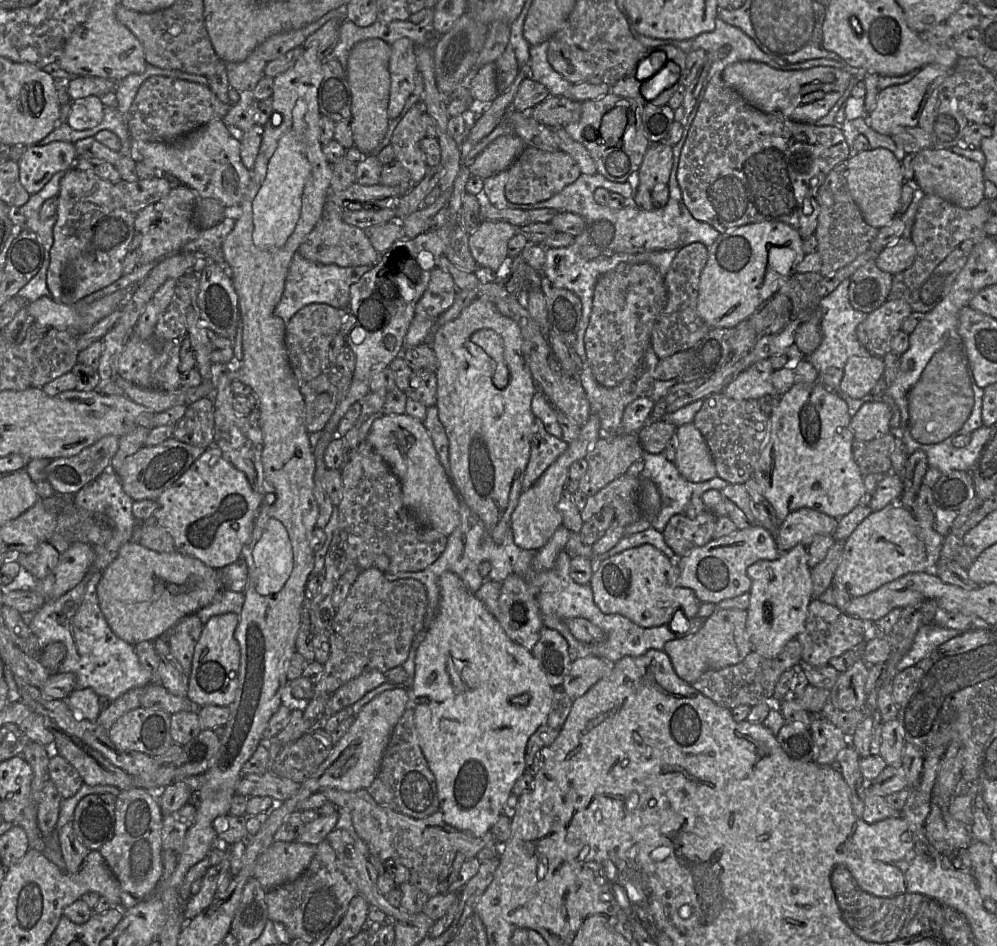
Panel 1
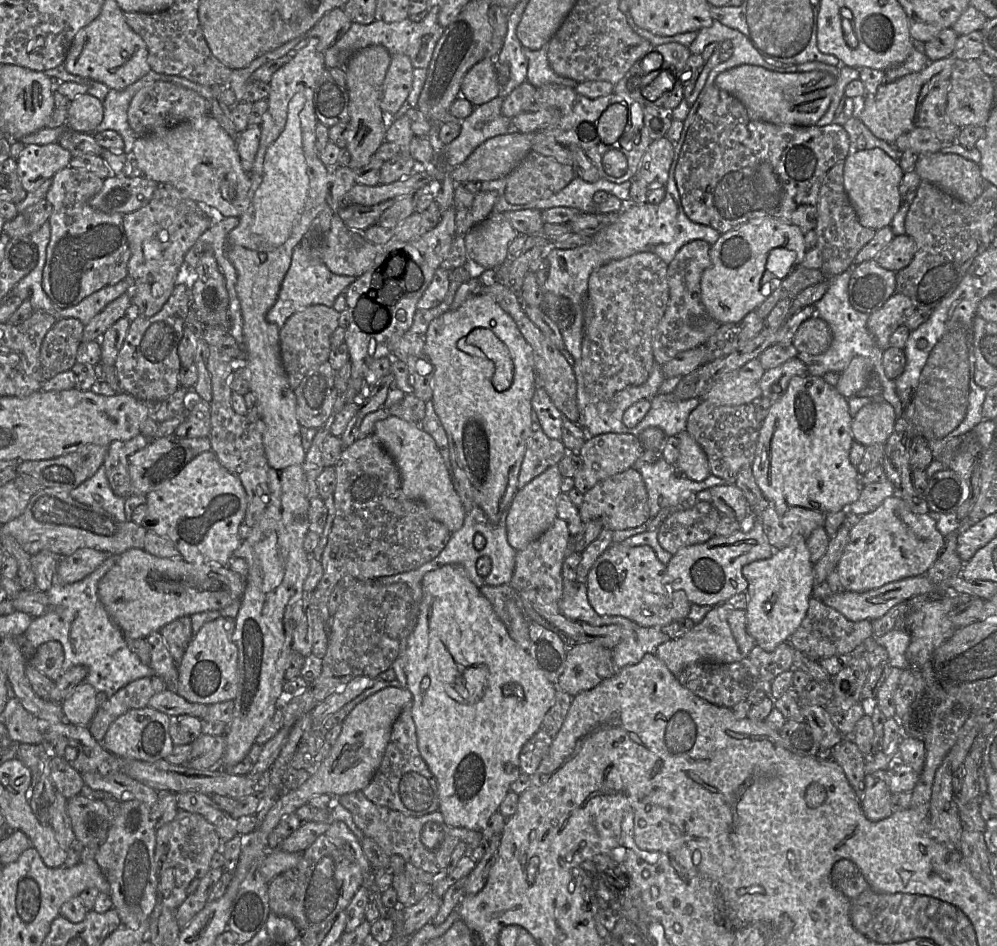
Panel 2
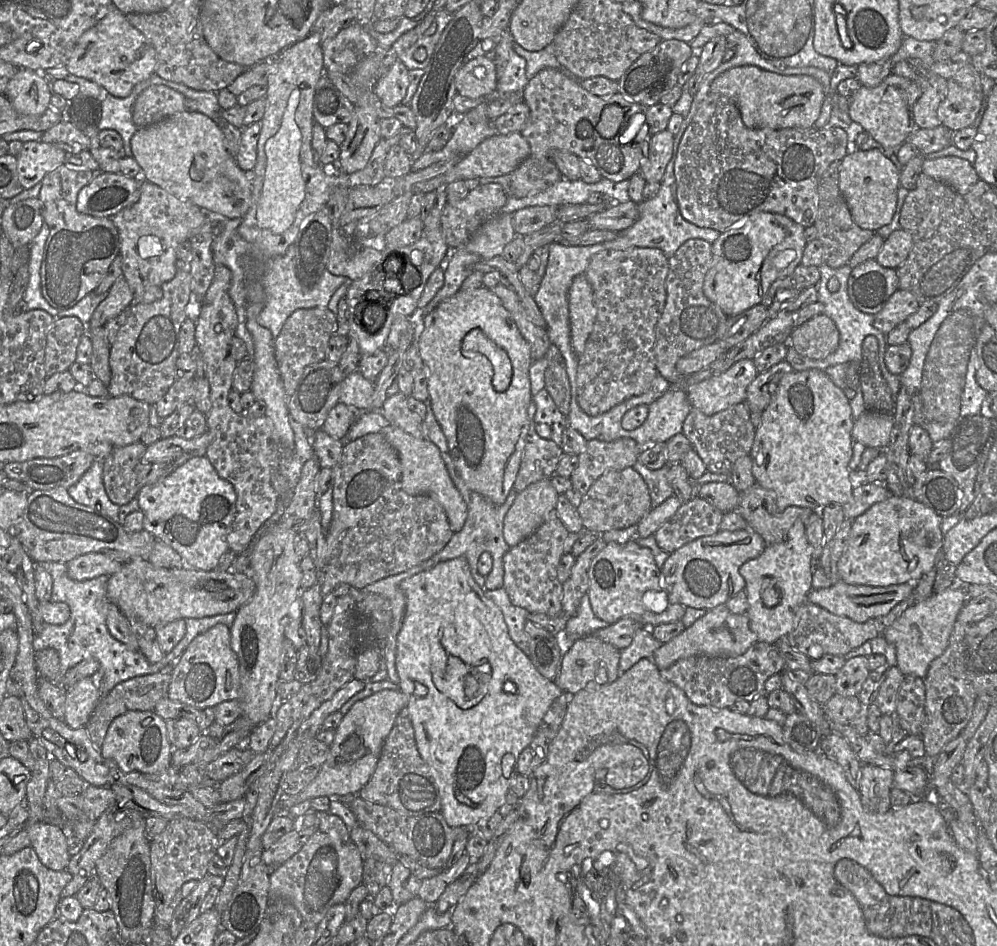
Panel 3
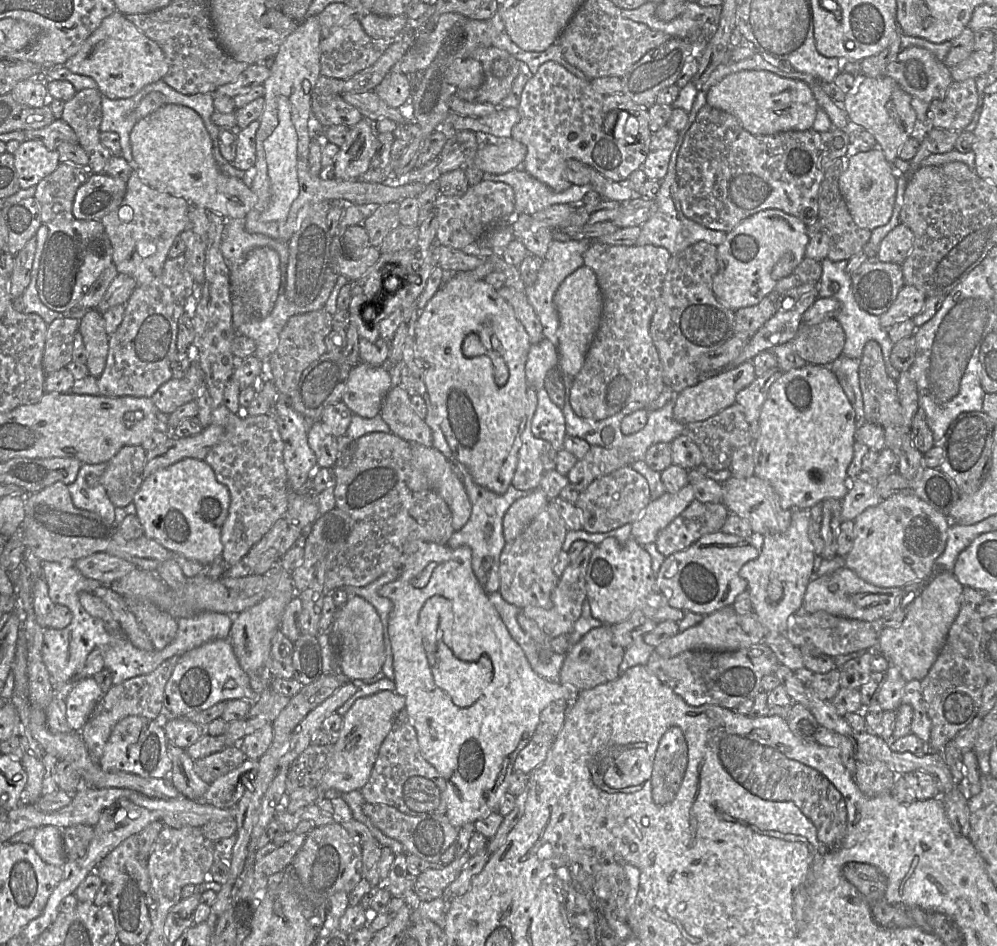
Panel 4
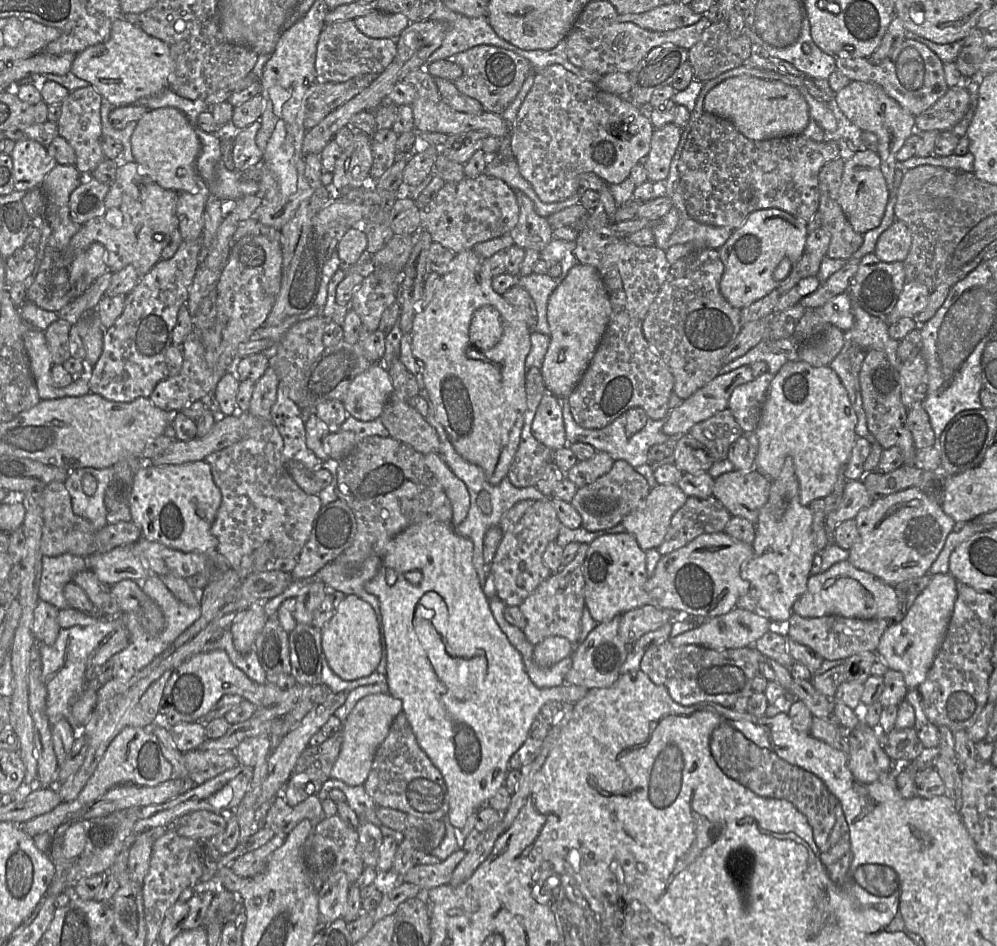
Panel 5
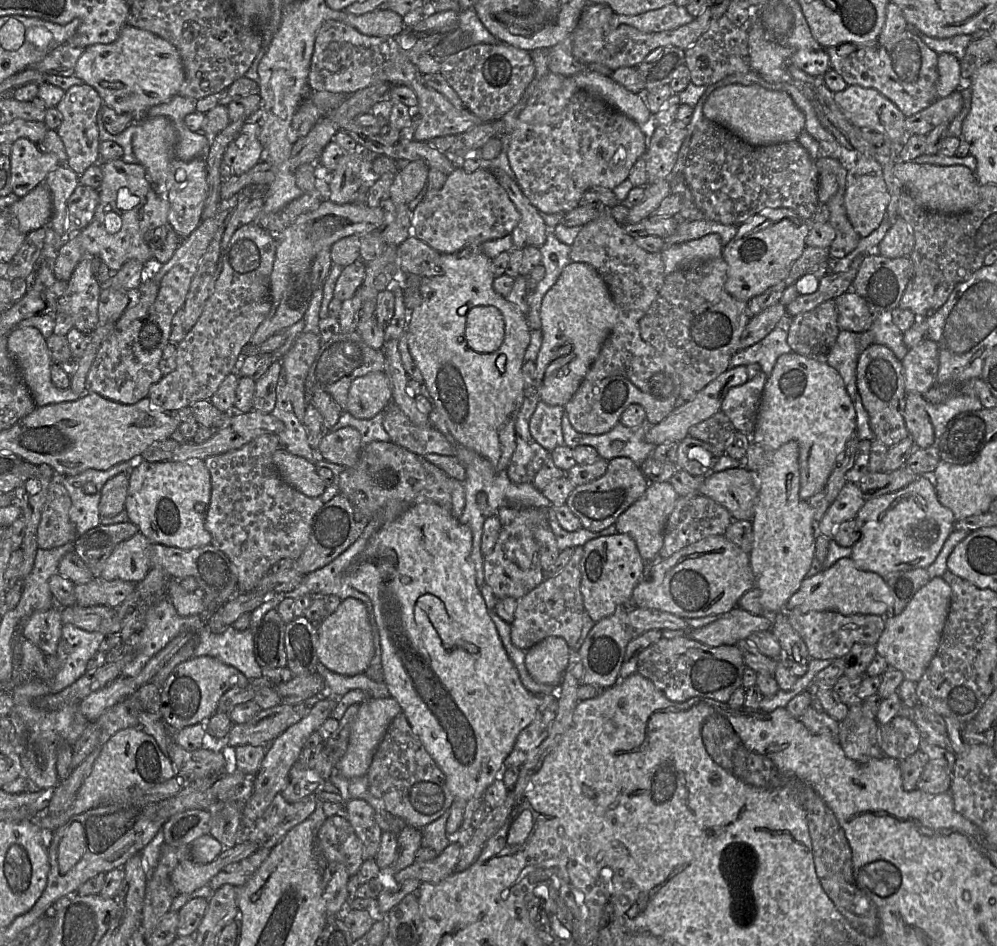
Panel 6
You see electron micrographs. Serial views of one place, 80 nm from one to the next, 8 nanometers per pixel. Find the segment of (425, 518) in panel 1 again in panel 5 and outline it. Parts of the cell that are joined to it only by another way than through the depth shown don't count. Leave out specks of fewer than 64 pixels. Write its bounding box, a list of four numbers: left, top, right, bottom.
[425,453,470,528]

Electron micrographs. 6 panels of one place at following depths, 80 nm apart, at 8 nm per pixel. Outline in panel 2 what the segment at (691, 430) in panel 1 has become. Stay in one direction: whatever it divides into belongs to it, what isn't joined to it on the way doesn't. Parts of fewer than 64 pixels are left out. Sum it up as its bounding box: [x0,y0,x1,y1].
[676,430,710,482]

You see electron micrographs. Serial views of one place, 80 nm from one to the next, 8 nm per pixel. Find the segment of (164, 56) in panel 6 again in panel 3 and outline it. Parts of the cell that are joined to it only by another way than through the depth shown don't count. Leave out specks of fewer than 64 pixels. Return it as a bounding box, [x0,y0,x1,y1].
[64,4,156,98]

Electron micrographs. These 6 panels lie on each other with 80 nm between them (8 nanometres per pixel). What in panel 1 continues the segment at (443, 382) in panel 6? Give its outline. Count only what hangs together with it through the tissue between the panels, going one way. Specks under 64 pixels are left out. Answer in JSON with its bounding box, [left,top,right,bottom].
[430,299,538,544]

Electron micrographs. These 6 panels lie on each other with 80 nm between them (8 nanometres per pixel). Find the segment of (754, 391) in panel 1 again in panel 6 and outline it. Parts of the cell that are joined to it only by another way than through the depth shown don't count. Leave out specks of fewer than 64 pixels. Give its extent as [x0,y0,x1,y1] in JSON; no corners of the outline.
[645,366,749,445]

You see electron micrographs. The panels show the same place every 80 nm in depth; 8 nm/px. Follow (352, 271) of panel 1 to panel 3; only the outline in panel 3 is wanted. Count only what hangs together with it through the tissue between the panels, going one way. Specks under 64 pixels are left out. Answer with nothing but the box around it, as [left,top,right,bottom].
[257,245,349,339]

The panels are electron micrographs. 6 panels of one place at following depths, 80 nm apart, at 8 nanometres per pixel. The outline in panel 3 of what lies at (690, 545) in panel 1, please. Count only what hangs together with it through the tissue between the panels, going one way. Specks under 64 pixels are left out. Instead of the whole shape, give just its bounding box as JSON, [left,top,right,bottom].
[654,497,724,554]

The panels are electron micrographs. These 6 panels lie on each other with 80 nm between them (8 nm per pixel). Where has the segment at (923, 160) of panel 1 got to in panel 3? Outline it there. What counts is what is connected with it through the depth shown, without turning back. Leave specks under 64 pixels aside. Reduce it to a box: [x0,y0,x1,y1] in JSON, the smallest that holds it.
[922,156,980,194]

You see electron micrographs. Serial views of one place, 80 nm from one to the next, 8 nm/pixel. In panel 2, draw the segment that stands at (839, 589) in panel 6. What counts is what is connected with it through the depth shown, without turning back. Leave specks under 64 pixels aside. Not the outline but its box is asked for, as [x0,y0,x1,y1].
[822,575,933,621]

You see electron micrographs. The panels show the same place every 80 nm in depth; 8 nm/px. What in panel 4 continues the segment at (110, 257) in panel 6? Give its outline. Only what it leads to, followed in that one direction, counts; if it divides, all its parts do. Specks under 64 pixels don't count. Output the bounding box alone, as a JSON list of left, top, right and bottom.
[100,168,190,285]

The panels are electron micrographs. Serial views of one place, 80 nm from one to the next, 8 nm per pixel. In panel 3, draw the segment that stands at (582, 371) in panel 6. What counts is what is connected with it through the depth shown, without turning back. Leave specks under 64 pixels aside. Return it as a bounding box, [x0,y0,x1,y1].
[568,274,597,356]

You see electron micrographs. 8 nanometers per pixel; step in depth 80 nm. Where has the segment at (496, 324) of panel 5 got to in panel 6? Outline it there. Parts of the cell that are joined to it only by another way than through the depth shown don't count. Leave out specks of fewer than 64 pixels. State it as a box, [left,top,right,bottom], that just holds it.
[465,305,504,353]

